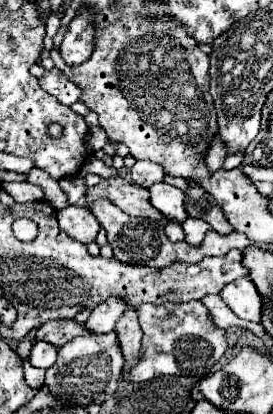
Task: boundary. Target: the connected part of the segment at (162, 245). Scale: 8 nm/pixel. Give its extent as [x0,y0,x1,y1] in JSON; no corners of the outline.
[91,201,251,269]

